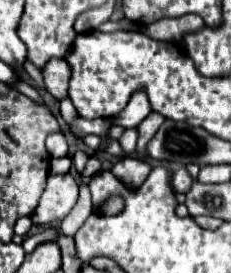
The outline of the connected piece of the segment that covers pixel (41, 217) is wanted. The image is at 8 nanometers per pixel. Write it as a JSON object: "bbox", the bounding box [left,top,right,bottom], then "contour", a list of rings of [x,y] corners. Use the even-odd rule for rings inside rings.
{"bbox":[33,174,79,224],"contour":[[[51,174],[47,180],[47,188],[41,196],[37,210],[33,212],[33,224],[49,224],[53,220],[63,220],[71,208],[77,204],[79,188],[71,174]]]}

